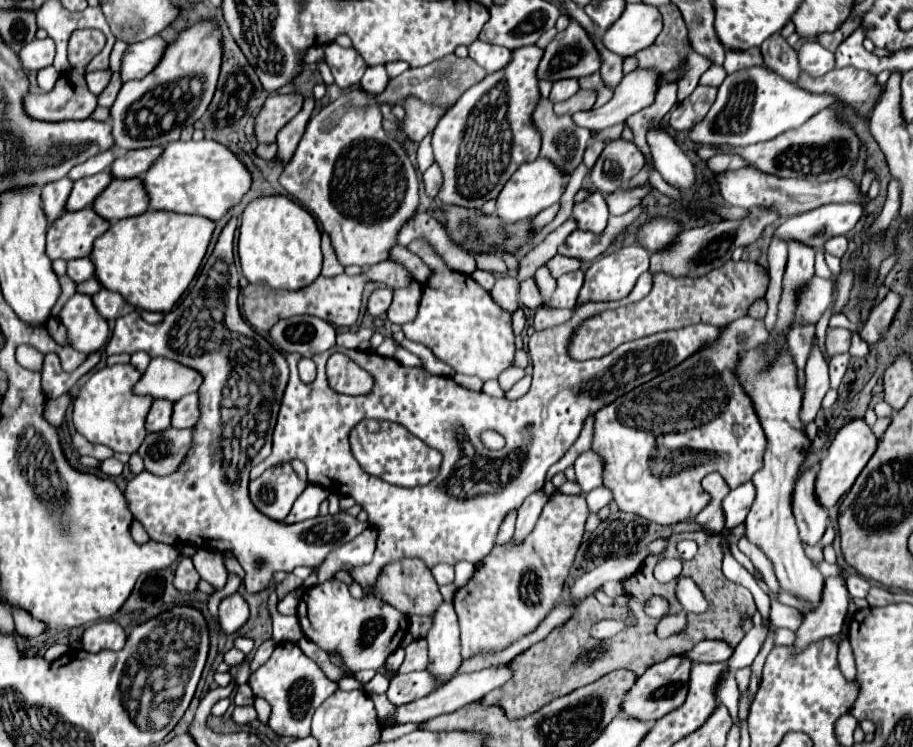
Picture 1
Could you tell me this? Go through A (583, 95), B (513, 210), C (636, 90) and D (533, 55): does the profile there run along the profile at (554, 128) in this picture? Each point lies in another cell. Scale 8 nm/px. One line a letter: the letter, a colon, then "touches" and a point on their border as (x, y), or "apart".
A: touches (560, 114)
B: touches (554, 163)
C: touches (579, 125)
D: touches (536, 127)

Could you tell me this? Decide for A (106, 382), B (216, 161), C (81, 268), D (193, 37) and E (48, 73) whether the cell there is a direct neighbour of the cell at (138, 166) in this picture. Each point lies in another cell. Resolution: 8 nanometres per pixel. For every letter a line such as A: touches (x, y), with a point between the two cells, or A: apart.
A: apart
B: touches (151, 163)
C: apart
D: touches (142, 148)
E: apart

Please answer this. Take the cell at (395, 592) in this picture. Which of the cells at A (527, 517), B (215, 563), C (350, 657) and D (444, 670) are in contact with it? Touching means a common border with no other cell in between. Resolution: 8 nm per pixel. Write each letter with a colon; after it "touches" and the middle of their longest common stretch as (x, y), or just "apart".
A: apart
B: apart
C: touches (389, 604)
D: touches (436, 608)

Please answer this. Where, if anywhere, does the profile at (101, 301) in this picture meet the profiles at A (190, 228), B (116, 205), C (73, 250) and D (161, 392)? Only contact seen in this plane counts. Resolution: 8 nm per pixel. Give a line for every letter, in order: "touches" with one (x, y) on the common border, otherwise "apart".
A: touches (121, 296)
B: apart
C: apart
D: apart

